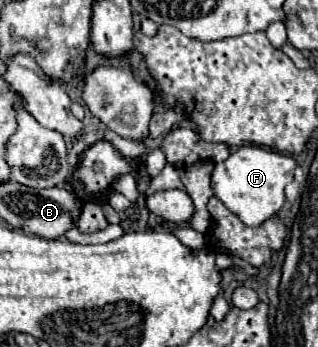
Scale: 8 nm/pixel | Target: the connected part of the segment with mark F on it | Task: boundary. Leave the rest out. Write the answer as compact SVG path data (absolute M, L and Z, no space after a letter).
M240 146L230 156L216 164L212 172L214 196L236 214L246 226L260 226L280 212L284 204L284 188L294 178L296 160L290 154L280 154L262 146Z

